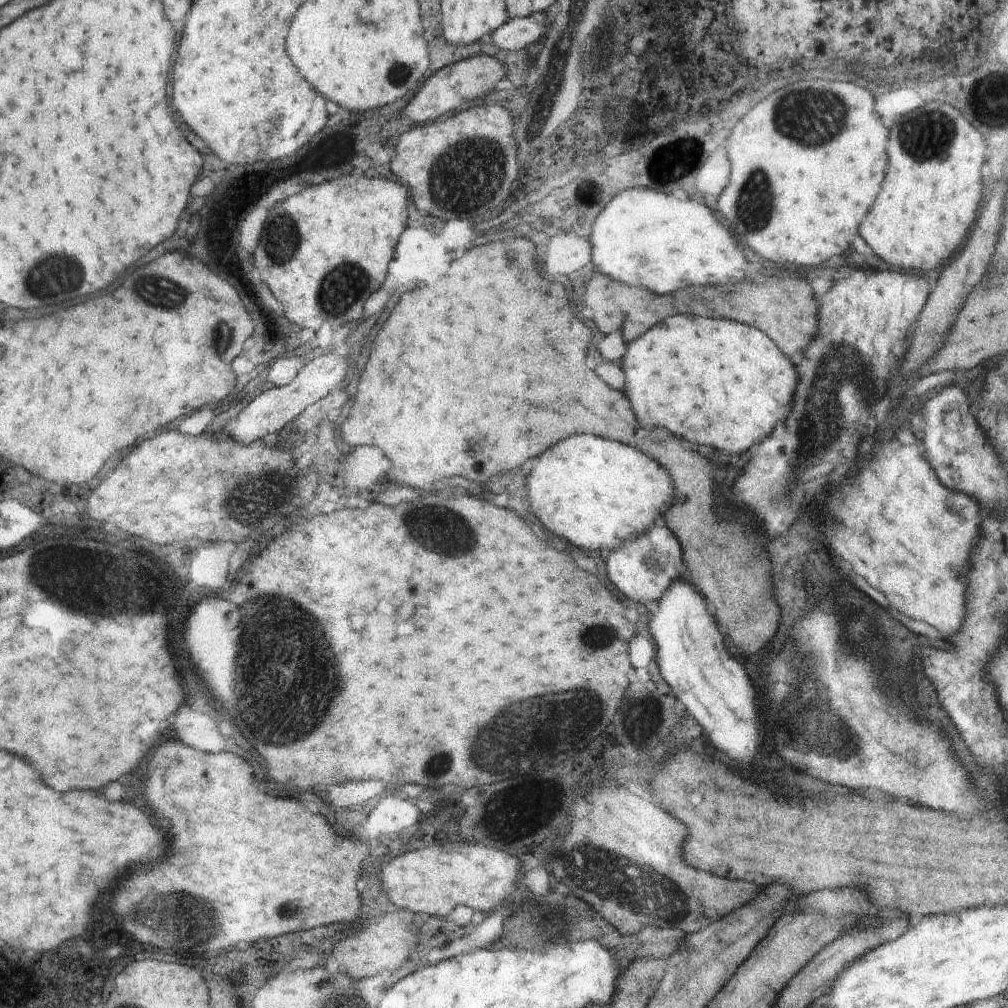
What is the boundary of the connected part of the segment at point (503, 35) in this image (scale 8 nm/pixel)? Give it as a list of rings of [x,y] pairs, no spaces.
[[[537,12],[527,17],[514,17],[508,19],[504,24],[501,24],[494,32],[491,32],[493,38],[493,44],[498,48],[504,48],[504,50],[520,50],[534,44],[534,42],[541,42],[546,36],[551,26],[548,13]]]

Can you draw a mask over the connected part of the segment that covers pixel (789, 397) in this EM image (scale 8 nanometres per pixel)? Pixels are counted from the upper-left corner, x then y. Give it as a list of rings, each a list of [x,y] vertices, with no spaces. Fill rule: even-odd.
[[[688,313],[676,314],[674,320],[670,320],[668,326],[658,324],[654,328],[648,329],[640,338],[630,341],[624,347],[624,374],[626,374],[626,396],[631,402],[631,407],[637,421],[643,427],[664,427],[675,437],[685,438],[692,444],[706,444],[712,446],[716,450],[722,450],[724,454],[738,454],[738,452],[746,452],[752,444],[764,440],[766,436],[772,434],[779,424],[782,424],[787,416],[791,413],[792,404],[795,397],[795,388],[798,384],[798,372],[794,368],[794,364],[790,362],[789,356],[784,354],[777,346],[758,328],[754,326],[746,326],[740,322],[730,322],[730,320],[721,319],[720,317],[696,318],[696,316],[688,316]]]

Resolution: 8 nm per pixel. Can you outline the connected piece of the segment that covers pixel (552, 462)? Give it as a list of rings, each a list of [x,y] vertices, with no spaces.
[[[570,436],[546,450],[530,472],[526,490],[532,508],[536,508],[536,516],[550,532],[574,542],[578,548],[604,549],[611,553],[626,543],[632,543],[650,527],[660,526],[674,494],[669,472],[648,453],[632,445],[596,436]]]

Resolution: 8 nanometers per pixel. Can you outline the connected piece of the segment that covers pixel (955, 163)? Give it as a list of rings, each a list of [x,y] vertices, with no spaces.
[[[928,102],[924,104],[922,108],[918,110],[912,110],[910,114],[906,116],[900,116],[894,124],[894,128],[890,130],[890,140],[888,140],[888,172],[886,172],[886,180],[882,184],[882,192],[878,194],[878,200],[874,202],[874,208],[870,208],[864,224],[860,226],[860,236],[866,240],[866,244],[882,258],[886,260],[888,264],[896,266],[896,268],[908,268],[908,270],[916,270],[916,272],[928,272],[928,270],[934,270],[938,266],[942,266],[954,252],[956,248],[964,242],[964,238],[968,236],[974,220],[976,220],[976,210],[982,202],[982,174],[980,174],[980,168],[984,164],[984,148],[986,148],[986,142],[982,138],[982,134],[978,130],[974,130],[966,118],[952,106],[948,104],[940,104],[940,102]]]

